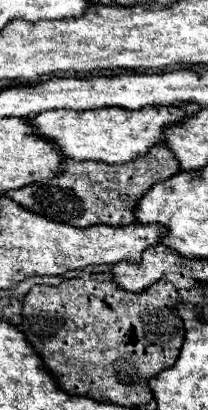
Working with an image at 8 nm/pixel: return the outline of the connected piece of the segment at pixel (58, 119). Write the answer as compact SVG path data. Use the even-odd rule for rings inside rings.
M144 106L142 110L126 110L126 108L102 108L88 112L48 110L28 122L36 134L50 140L56 146L56 150L60 150L60 154L68 160L120 164L146 154L148 148L154 144L162 144L164 126L176 124L184 118L186 114L178 106Z

